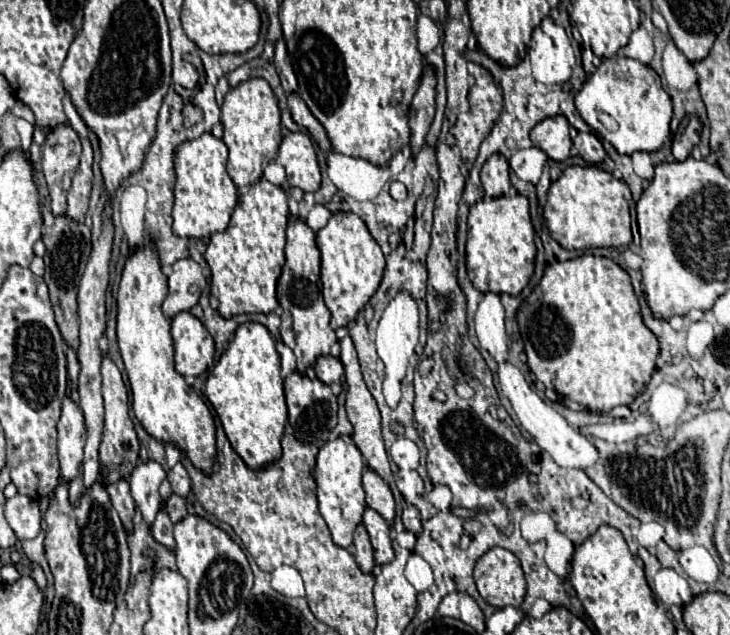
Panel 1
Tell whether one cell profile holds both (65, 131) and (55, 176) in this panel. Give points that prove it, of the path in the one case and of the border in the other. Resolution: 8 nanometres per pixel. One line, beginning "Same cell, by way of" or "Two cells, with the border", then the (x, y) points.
Same cell, by way of (65, 149), (57, 176)

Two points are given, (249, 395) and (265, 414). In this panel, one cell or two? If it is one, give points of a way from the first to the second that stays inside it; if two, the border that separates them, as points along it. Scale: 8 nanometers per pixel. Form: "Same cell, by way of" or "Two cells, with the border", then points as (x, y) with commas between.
Same cell, by way of (256, 405)

